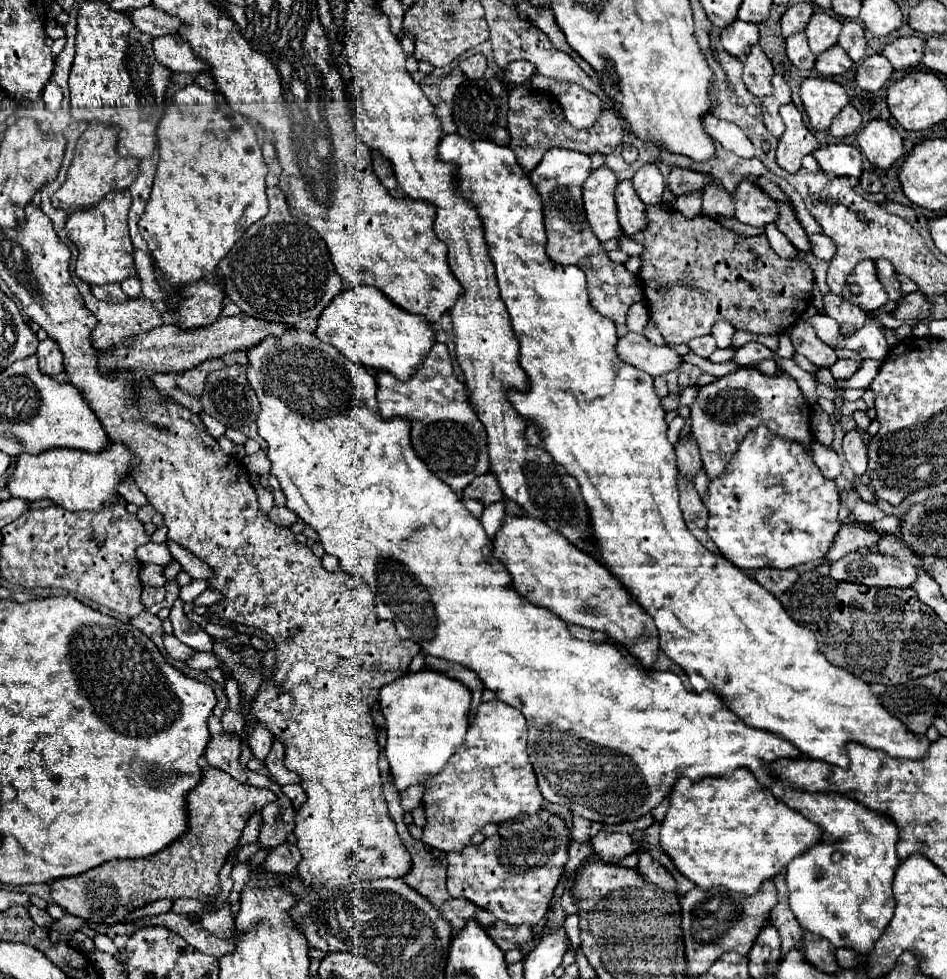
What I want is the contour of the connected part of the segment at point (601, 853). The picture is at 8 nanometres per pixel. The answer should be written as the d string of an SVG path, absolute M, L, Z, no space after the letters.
M600 830L592 838L592 846L594 846L594 852L598 854L598 858L608 862L608 864L616 862L616 860L620 860L626 854L632 854L636 850L636 844L634 844L630 834L608 832L608 830Z

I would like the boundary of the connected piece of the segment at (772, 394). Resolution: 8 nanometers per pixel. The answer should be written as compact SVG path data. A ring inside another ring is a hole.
M742 366L726 376L720 376L716 382L698 390L698 396L690 406L690 418L692 438L700 448L708 480L718 478L726 470L740 442L756 426L766 426L768 430L774 430L776 436L806 446L812 454L814 436L810 430L810 404L804 400L796 380L786 372L778 376L766 376L756 368Z

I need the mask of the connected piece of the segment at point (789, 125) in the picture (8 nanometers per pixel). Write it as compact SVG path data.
M792 102L780 108L780 116L786 124L786 132L778 140L776 158L778 158L780 168L784 168L790 174L796 174L800 170L800 160L806 154L812 154L814 150L818 150L820 144L814 138L814 134L804 126L802 114Z

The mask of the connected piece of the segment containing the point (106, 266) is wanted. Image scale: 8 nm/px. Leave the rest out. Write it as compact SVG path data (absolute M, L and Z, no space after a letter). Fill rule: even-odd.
M128 190L108 194L98 206L74 212L68 216L66 222L66 234L78 248L78 262L76 262L76 274L86 284L110 284L110 282L122 282L124 278L136 276L132 252L134 246L130 242L128 234L128 210L130 210L132 198Z

